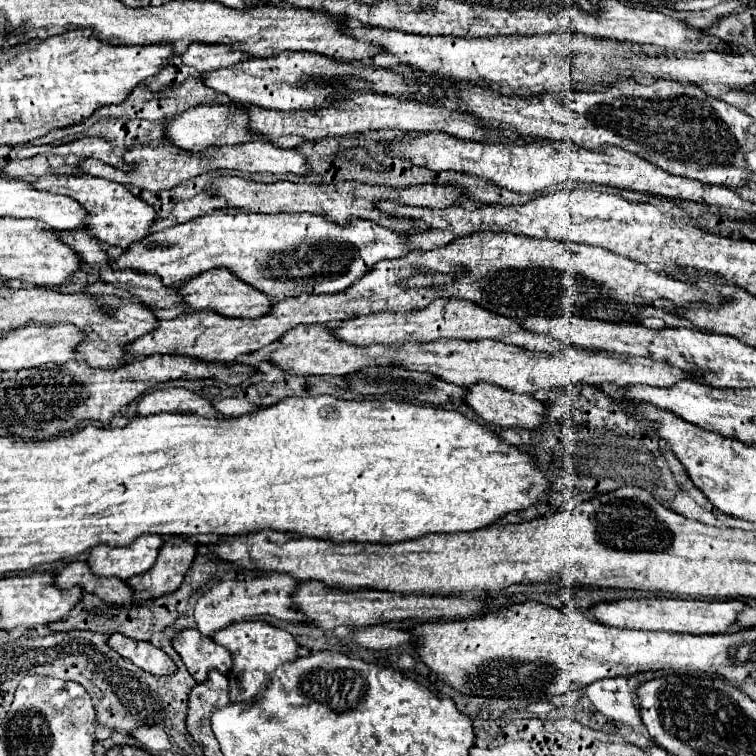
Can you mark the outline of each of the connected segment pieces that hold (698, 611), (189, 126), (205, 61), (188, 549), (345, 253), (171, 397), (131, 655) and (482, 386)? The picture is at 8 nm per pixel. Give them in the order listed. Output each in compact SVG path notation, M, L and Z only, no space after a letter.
M622 598L594 604L588 614L606 626L628 630L664 630L682 634L720 634L736 622L738 612L746 608L742 600L666 600L666 598Z
M212 102L212 104L188 108L186 112L180 112L174 118L170 118L164 124L164 136L176 148L190 150L190 152L202 152L214 144L242 144L242 140L258 138L258 136L252 136L252 132L248 132L246 124L248 124L248 120L246 120L246 112L242 108Z
M192 42L182 54L182 62L186 66L196 68L198 72L210 72L214 68L226 68L230 64L238 64L244 60L242 50L234 50L226 44L202 44Z
M170 536L162 544L154 566L144 574L126 580L126 584L134 590L132 604L138 606L146 600L154 600L164 594L176 592L196 556L196 550L196 544L190 544L178 536Z
M214 210L210 214L198 216L184 224L176 224L162 232L150 234L142 238L140 242L130 244L120 258L112 260L112 266L116 270L156 274L162 278L164 286L176 286L212 268L228 268L242 282L254 286L256 290L264 292L270 298L300 296L302 292L334 294L334 292L346 290L356 280L360 280L366 272L370 272L370 268L378 260L398 258L398 256L408 254L410 248L406 240L408 236L398 236L396 232L390 232L388 228L376 222L370 222L370 220L352 220L350 224L340 226L340 224L334 224L332 220L326 220L324 216L314 216L308 212L304 214L254 214L254 212L238 212L238 210L232 210L232 212Z
M166 388L146 394L138 402L140 416L152 416L160 412L180 412L180 414L198 414L204 418L220 418L222 414L212 406L210 400L190 392L186 388Z
M114 632L108 636L108 646L116 650L122 658L130 660L132 664L150 674L162 676L174 672L174 662L170 660L170 656L164 650L152 646L150 642L136 642L124 634Z
M478 382L474 386L470 386L466 390L466 404L474 408L474 412L484 418L486 422L492 422L500 428L528 428L532 430L534 426L538 426L542 420L544 420L544 404L540 400L536 400L532 394L516 394L516 392L510 392L502 386L496 386L496 384L486 384L486 382Z

